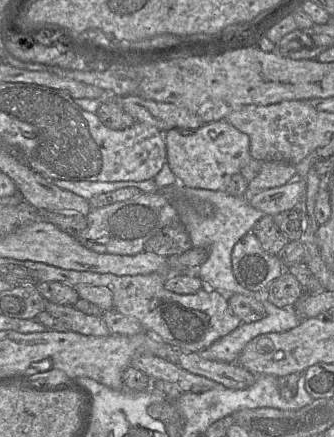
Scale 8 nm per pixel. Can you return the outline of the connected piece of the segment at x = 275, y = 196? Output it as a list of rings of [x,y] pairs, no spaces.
[[[295,178],[283,186],[265,189],[245,197],[254,208],[274,216],[296,208],[305,192],[305,181]]]

